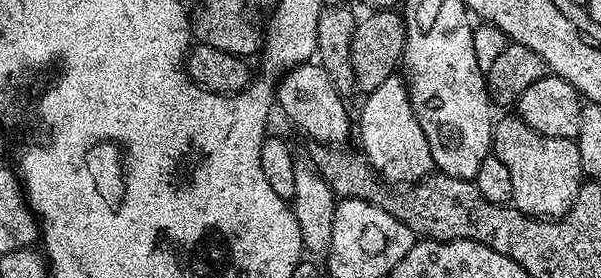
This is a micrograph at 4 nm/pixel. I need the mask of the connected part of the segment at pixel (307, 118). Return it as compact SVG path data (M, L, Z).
M309 62L299 64L297 68L289 68L287 72L279 77L276 85L275 103L281 108L286 115L292 119L292 124L296 128L301 128L310 139L316 140L320 146L340 146L345 143L344 140L348 135L353 135L354 120L348 117L348 108L344 105L345 97L336 89L334 82L330 82L330 74L326 74L326 70L321 68L319 63Z

